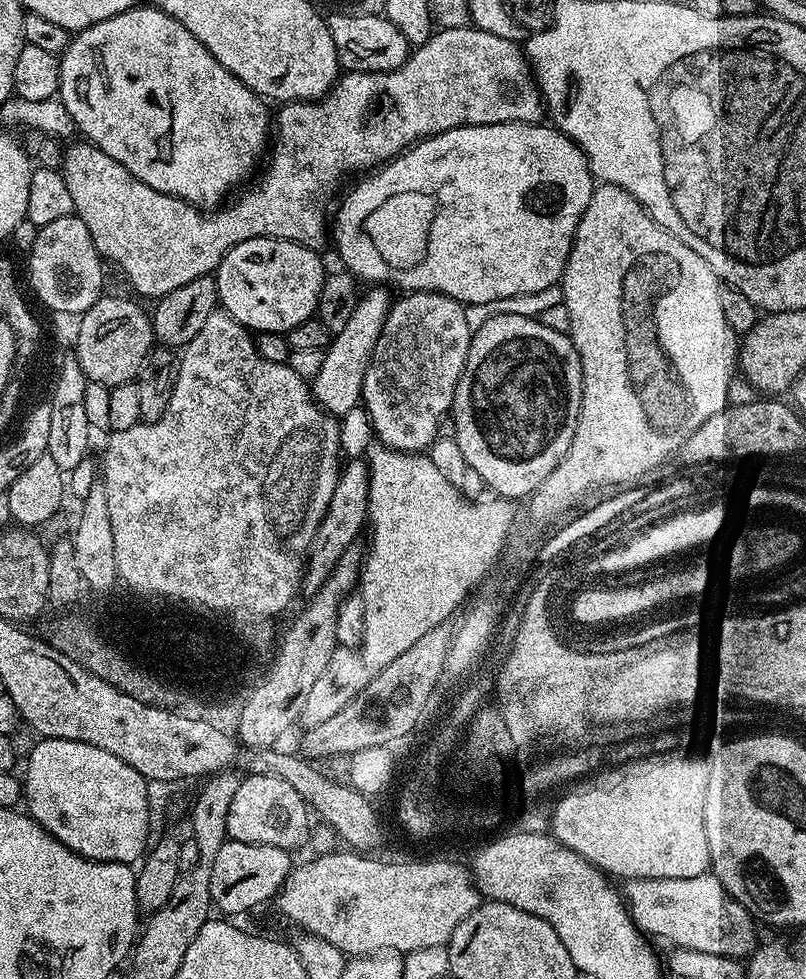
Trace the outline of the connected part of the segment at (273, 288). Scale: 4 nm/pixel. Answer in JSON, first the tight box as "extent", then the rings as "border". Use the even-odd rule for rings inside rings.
{"extent":[216,238,326,333],"border":[[[250,238],[234,246],[216,268],[219,307],[253,333],[288,333],[298,322],[313,319],[326,275],[321,253],[293,240]]]}

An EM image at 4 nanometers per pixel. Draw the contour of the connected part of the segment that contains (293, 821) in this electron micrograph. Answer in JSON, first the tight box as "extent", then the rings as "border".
{"extent":[226,774,310,850],"border":[[[277,774],[248,777],[245,775],[238,786],[238,794],[234,794],[234,802],[230,802],[230,814],[226,818],[226,826],[229,837],[238,842],[265,844],[266,846],[295,850],[308,836],[308,816],[310,817],[310,808],[299,796],[298,790],[294,790]]]}

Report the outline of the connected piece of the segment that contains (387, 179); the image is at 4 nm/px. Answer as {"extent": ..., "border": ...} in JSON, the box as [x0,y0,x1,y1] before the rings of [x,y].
{"extent":[330,122,594,305],"border":[[[537,122],[535,124],[483,124],[482,126],[466,126],[465,128],[455,128],[454,130],[446,130],[437,136],[429,136],[426,140],[417,140],[412,147],[407,148],[400,155],[392,157],[386,164],[381,164],[379,168],[369,171],[367,174],[361,175],[360,180],[344,197],[339,197],[340,205],[336,208],[336,221],[331,221],[330,224],[330,240],[336,243],[336,252],[340,255],[340,260],[345,269],[351,272],[356,277],[357,281],[367,283],[372,286],[391,286],[393,289],[401,288],[401,293],[407,294],[410,292],[441,292],[450,298],[454,298],[462,305],[470,304],[485,304],[486,302],[494,302],[502,298],[514,298],[515,296],[525,296],[526,294],[534,294],[546,290],[550,286],[560,284],[564,275],[564,267],[568,261],[568,255],[572,249],[572,239],[578,230],[578,222],[582,218],[582,214],[586,210],[586,206],[590,206],[590,198],[592,197],[592,189],[594,187],[594,177],[588,159],[584,156],[584,151],[574,143],[573,140],[566,134],[562,134],[558,129],[549,126],[544,122]]]}

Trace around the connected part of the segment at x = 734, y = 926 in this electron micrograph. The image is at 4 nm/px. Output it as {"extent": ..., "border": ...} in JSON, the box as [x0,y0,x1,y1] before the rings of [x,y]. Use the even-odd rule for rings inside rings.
{"extent":[622,874,757,958],"border":[[[711,874],[698,878],[625,880],[622,899],[641,932],[649,937],[661,936],[669,940],[669,945],[677,948],[702,950],[702,954],[747,958],[757,947],[754,917]]]}

